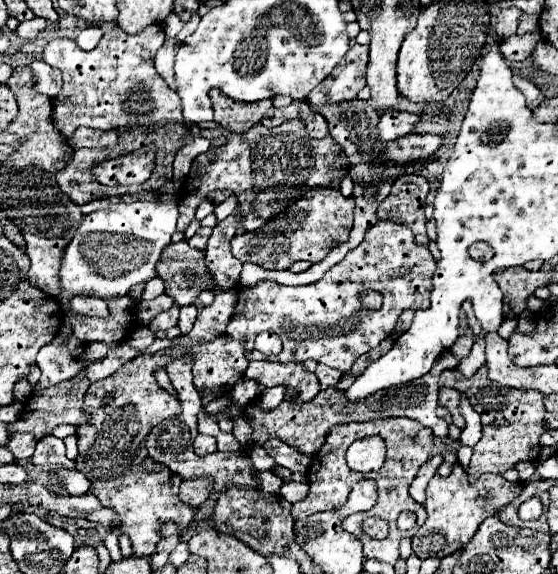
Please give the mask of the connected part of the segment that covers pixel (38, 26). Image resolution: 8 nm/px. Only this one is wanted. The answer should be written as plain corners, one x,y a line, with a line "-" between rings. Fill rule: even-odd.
34,17
34,19
30,19
30,21
34,21
34,23
30,23
30,25
24,25
22,27
22,23
18,25
18,29
16,29
16,35
18,35
18,39
22,39
22,41
32,41
32,39
36,39
36,37
40,37
40,33
48,27
48,23
44,21
44,19
38,19
38,17

